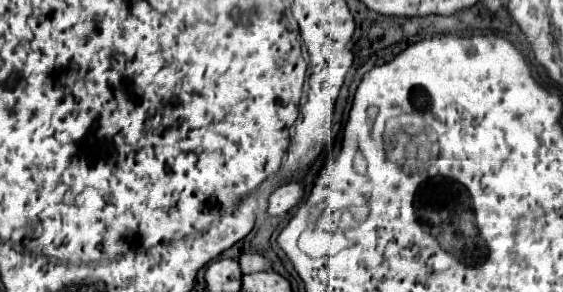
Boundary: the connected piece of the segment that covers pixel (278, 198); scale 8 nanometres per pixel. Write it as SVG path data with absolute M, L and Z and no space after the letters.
M288 183L278 187L268 197L268 213L276 217L284 217L302 197L302 185L300 183Z

